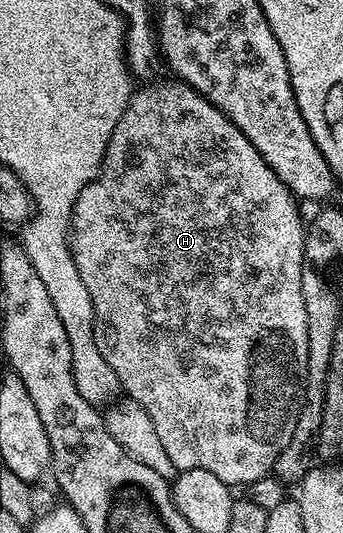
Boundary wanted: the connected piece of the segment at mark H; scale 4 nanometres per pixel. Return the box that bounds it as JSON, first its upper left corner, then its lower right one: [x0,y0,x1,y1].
[70,79,308,487]

